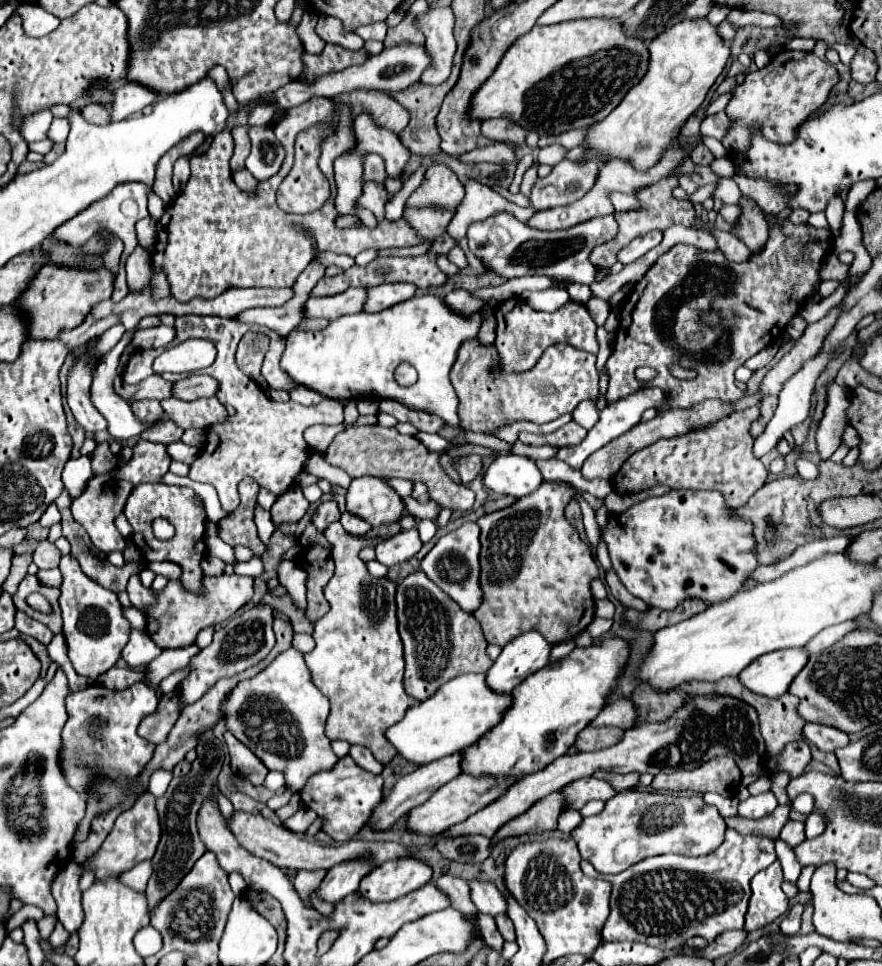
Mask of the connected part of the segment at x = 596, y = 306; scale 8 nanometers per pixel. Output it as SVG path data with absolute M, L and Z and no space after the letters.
M591 298L586 303L586 308L592 308L593 317L592 319L595 321L598 327L603 326L605 321L607 320L609 313L611 311L611 306L607 301L604 301L599 298Z

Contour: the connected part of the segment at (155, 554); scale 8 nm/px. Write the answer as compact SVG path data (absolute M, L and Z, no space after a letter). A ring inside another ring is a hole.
M141 483L137 485L125 503L125 517L133 527L133 543L141 549L145 561L171 561L177 563L183 573L179 577L183 589L189 589L193 593L201 593L201 559L207 555L207 545L203 541L205 535L205 521L207 515L203 511L203 505L197 497L197 493L189 487L179 485L161 485L161 483ZM157 517L169 519L169 523L175 527L175 535L169 541L157 541L151 529L151 523Z

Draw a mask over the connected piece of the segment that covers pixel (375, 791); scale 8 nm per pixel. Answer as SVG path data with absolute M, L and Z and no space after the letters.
M351 757L339 759L333 771L317 773L317 777L311 777L309 785L305 785L305 789L301 791L303 805L313 809L323 819L321 831L337 843L351 841L365 827L375 805L379 805L381 799L383 799L381 775L367 773Z

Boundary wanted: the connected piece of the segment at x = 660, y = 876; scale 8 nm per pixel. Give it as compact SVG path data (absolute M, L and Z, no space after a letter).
M735 829L725 831L725 841L709 855L683 857L683 855L659 855L649 857L629 869L605 877L613 885L611 893L611 915L603 927L605 941L641 941L659 949L671 949L685 945L689 937L701 935L713 941L719 933L729 929L741 929L745 909L751 897L749 883L755 873L767 869L775 861L773 839L763 835L741 835Z

